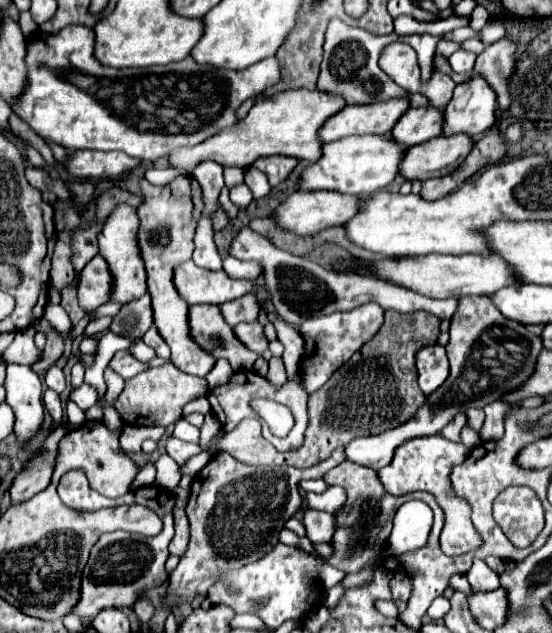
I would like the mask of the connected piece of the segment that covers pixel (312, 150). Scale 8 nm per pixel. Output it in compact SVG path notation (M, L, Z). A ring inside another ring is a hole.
M297 89L297 91L285 91L285 93L275 93L273 97L269 95L259 95L247 117L231 125L227 129L221 129L213 137L205 139L203 143L197 143L193 147L179 147L167 155L169 167L179 169L185 173L193 173L193 169L211 159L217 161L219 165L235 165L235 167L249 167L253 161L261 155L289 155L297 159L305 159L315 163L321 153L321 141L317 137L317 129L329 115L335 115L339 109L345 107L345 101L337 95L325 95L321 91L307 91L307 89Z

